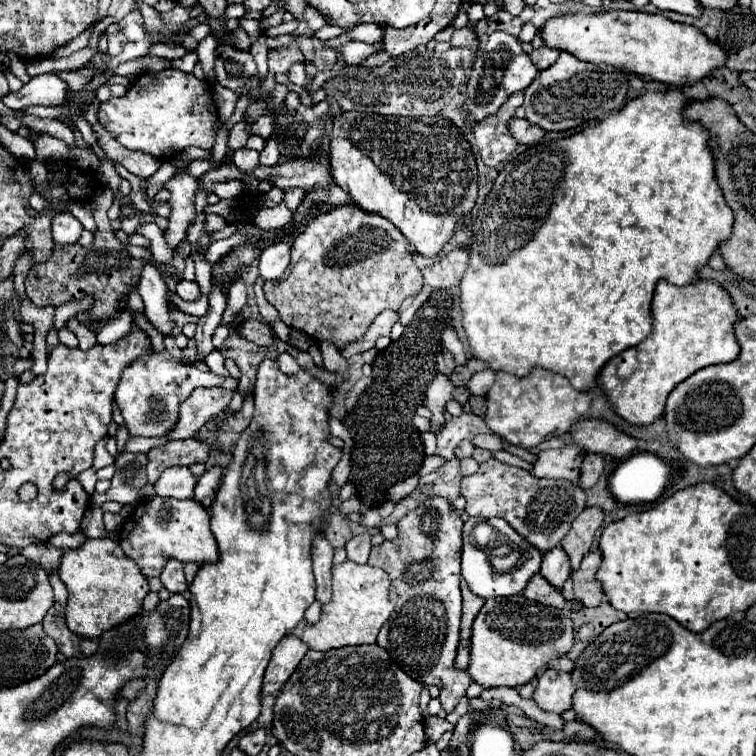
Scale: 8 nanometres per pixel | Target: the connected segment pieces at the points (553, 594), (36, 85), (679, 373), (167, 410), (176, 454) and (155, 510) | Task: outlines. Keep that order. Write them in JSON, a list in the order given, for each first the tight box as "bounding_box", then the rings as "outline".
[{"bounding_box":[524,574,568,608],"outline":[[[534,574],[534,578],[528,582],[526,590],[524,590],[524,596],[534,600],[534,602],[540,602],[540,604],[546,604],[546,606],[554,606],[554,608],[568,608],[568,602],[562,598],[562,592],[552,588],[540,574]]]},{"bounding_box":[2,74,68,110],"outline":[[[38,74],[30,78],[30,82],[20,88],[20,92],[6,94],[2,102],[14,110],[24,110],[28,106],[58,106],[64,102],[66,90],[68,84],[56,74]]]},{"bounding_box":[596,280,740,426],"outline":[[[660,280],[652,300],[652,316],[652,336],[610,358],[596,376],[616,414],[630,426],[648,426],[658,420],[676,384],[710,364],[732,362],[740,352],[732,328],[736,322],[734,304],[730,294],[712,280],[698,280],[682,288]]]},{"bounding_box":[116,352,236,436],"outline":[[[152,352],[140,356],[136,362],[124,368],[116,390],[116,404],[122,412],[130,436],[164,436],[172,430],[178,420],[178,406],[198,386],[230,386],[236,384],[232,378],[222,378],[212,372],[200,372],[194,364],[180,364],[166,352]]]},{"bounding_box":[148,438,210,484],"outline":[[[186,438],[186,440],[174,440],[164,446],[152,448],[148,452],[148,482],[154,484],[160,474],[166,468],[172,466],[190,466],[196,462],[206,462],[210,454],[210,446],[196,440],[196,438]]]},{"bounding_box":[120,496,218,576],"outline":[[[152,496],[136,504],[134,512],[122,524],[120,546],[132,558],[144,576],[160,576],[170,558],[180,562],[214,562],[218,558],[216,540],[210,530],[210,514],[198,500],[172,500]]]}]

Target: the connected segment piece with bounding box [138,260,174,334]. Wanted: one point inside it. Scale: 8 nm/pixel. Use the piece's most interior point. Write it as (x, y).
(154, 292)

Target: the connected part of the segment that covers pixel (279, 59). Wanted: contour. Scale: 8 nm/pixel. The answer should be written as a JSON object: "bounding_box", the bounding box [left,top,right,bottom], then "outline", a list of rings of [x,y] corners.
{"bounding_box":[268,44,304,76],"outline":[[[296,44],[284,46],[278,50],[268,52],[268,70],[278,76],[278,74],[288,74],[294,64],[304,64],[304,56]]]}

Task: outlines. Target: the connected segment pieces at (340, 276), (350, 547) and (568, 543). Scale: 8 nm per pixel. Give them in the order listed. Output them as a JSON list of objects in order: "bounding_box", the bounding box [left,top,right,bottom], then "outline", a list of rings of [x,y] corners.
[{"bounding_box":[264,204,424,350],"outline":[[[356,204],[334,206],[332,210],[320,214],[310,222],[302,234],[292,244],[290,264],[278,280],[268,280],[264,284],[266,300],[278,310],[280,318],[296,328],[306,332],[312,340],[332,342],[338,350],[360,340],[374,318],[384,310],[398,310],[400,304],[422,290],[424,278],[412,260],[412,250],[398,234],[396,226],[378,214],[364,212]]]},{"bounding_box":[346,534,370,564],"outline":[[[358,534],[354,536],[348,544],[346,544],[346,552],[348,552],[348,560],[356,562],[356,564],[366,564],[368,562],[368,554],[370,554],[370,534]]]},{"bounding_box":[562,508,604,570],"outline":[[[586,508],[574,522],[566,538],[562,540],[562,548],[566,550],[572,570],[578,570],[582,556],[592,548],[594,534],[602,526],[604,512],[600,508]]]}]

